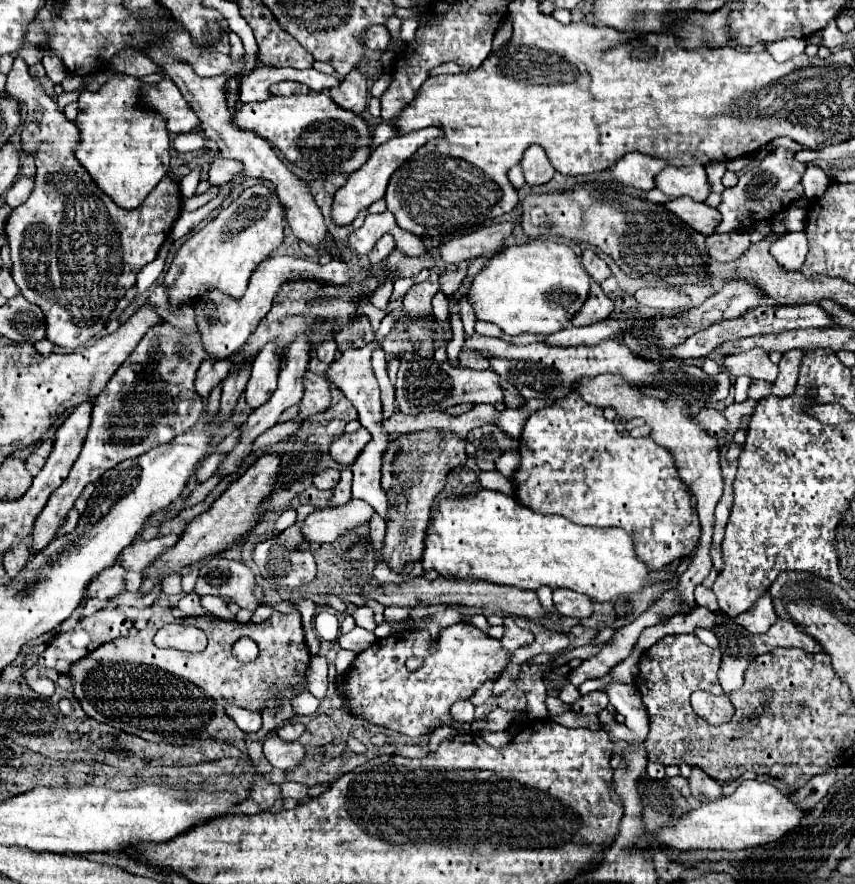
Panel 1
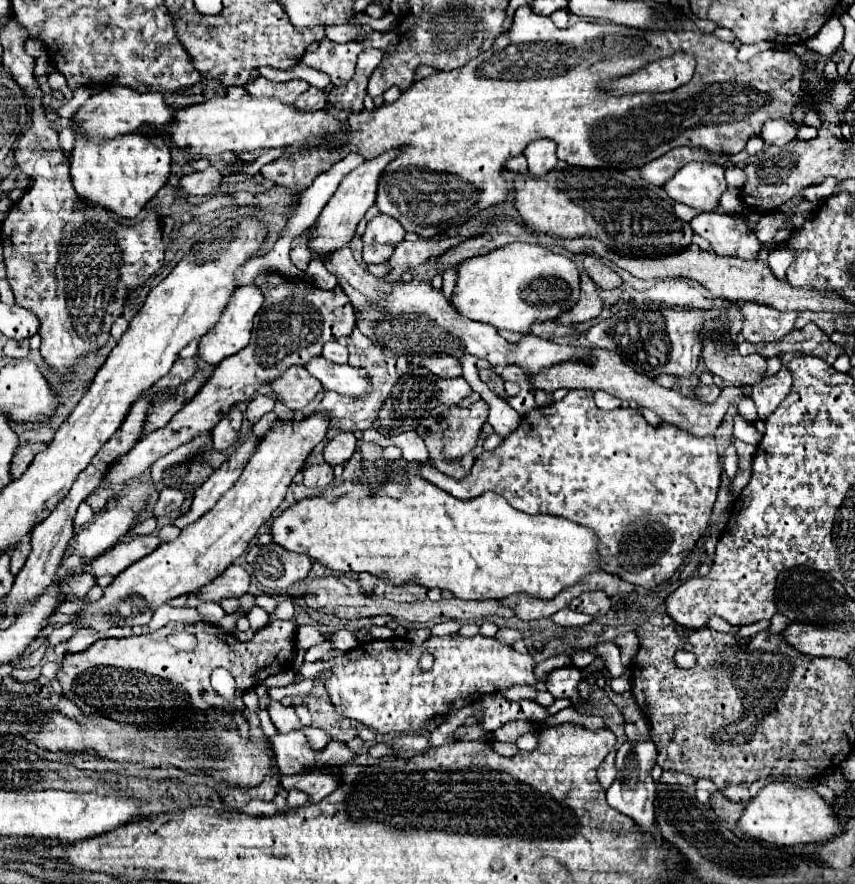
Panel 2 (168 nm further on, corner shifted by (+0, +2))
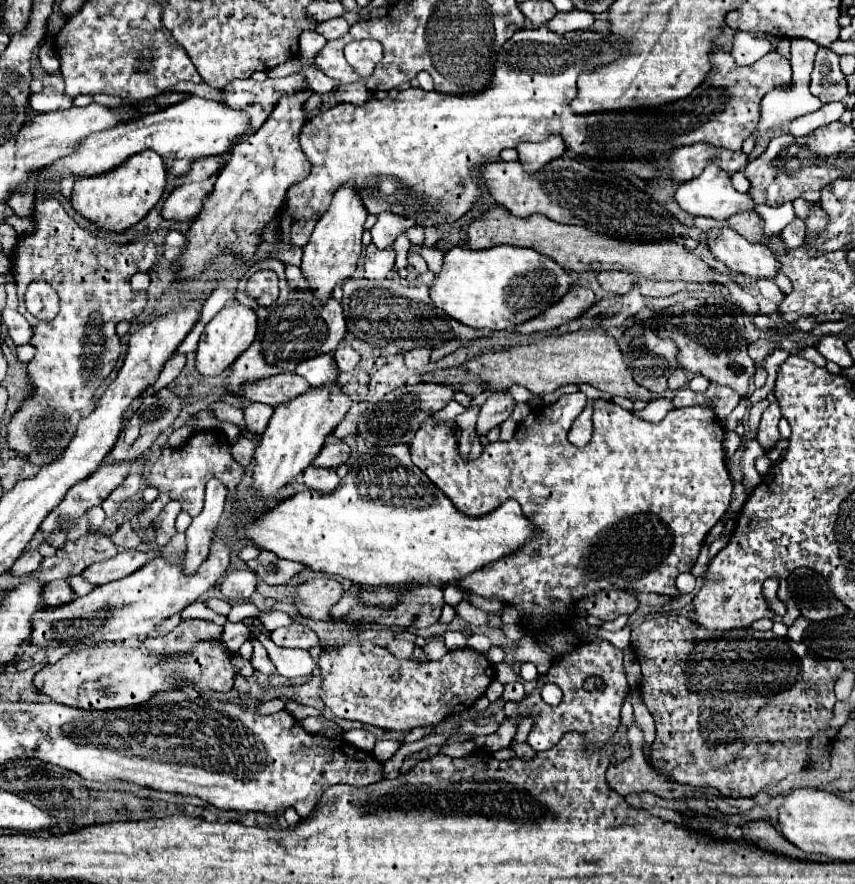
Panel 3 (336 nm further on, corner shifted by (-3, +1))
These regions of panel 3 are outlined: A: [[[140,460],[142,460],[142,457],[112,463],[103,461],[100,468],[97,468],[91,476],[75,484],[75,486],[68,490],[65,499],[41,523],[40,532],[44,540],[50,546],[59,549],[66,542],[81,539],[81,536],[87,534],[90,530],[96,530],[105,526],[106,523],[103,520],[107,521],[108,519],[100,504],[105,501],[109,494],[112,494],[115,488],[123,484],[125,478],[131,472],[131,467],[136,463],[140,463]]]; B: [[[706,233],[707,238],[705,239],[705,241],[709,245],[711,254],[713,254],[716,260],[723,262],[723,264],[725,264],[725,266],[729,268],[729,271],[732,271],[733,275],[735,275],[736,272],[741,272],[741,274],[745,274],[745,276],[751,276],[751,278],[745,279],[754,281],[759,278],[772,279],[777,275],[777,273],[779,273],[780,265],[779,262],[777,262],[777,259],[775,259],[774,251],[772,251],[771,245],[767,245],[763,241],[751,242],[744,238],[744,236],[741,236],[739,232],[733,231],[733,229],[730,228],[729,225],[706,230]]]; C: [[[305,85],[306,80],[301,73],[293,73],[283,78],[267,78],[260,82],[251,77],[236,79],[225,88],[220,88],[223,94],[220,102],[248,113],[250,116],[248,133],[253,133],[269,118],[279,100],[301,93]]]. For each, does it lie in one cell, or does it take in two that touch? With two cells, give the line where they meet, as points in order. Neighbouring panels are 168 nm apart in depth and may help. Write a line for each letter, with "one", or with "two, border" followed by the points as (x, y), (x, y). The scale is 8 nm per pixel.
A: two, border (99, 505), (93, 505), (85, 513), (90, 529)
B: one
C: one

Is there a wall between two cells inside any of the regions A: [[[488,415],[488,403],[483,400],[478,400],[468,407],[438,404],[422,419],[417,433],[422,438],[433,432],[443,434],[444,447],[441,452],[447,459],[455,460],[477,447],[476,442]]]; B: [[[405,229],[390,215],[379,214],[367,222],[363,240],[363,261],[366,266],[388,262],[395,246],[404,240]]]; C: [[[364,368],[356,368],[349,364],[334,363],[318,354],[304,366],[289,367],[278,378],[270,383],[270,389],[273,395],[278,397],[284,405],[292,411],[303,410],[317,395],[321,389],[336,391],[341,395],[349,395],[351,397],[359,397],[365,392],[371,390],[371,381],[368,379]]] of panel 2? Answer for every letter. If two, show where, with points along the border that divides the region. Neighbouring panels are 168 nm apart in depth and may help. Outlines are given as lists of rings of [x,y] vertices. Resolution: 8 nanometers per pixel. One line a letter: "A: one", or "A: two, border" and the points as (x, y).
A: one
B: two, border (364, 244), (386, 243), (394, 246)
C: two, border (302, 366), (314, 377), (323, 388)

